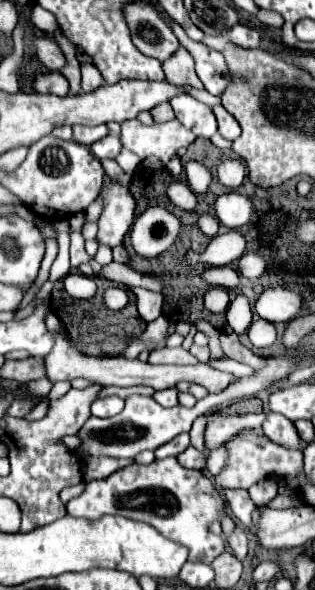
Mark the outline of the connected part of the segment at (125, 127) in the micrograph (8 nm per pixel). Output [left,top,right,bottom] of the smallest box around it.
[122,119,196,167]

